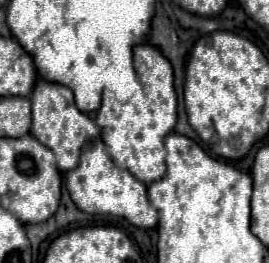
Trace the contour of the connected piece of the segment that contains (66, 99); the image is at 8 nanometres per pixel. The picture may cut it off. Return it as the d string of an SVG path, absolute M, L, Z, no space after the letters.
M40 80L36 84L30 100L32 100L32 130L30 130L30 134L36 136L36 140L40 140L40 144L44 144L46 148L50 148L54 152L60 172L74 170L78 166L84 146L96 138L100 138L96 114L94 117L82 114L74 104L74 94L70 88L66 88L62 84L46 82L46 80Z

